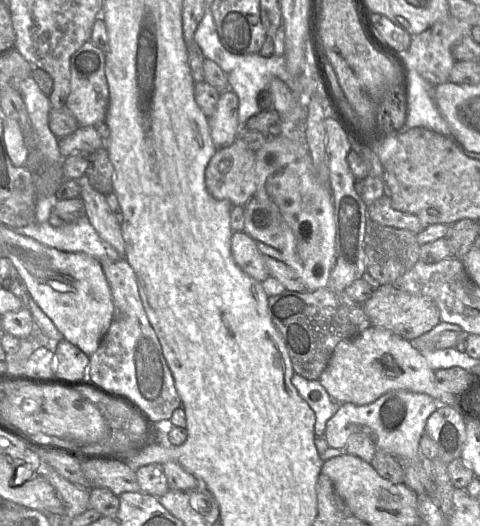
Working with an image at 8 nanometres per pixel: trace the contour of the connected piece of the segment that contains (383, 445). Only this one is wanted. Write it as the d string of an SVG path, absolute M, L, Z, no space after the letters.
M390 391L373 403L356 405L342 403L338 411L327 421L323 437L331 448L346 448L349 435L360 428L368 428L374 438L376 448L387 452L402 463L421 463L425 471L431 471L432 460L420 452L419 443L425 432L430 415L442 403L434 397L410 391Z

